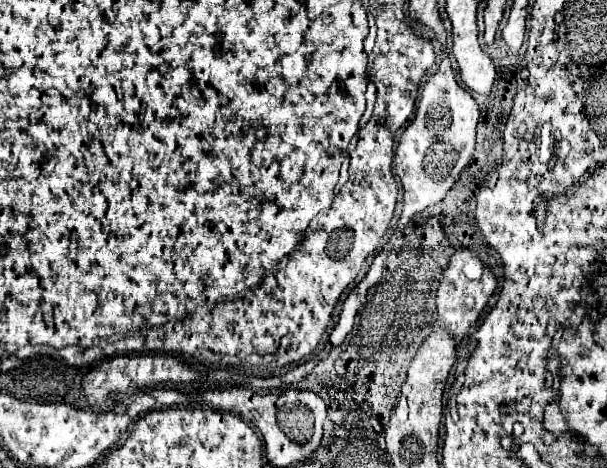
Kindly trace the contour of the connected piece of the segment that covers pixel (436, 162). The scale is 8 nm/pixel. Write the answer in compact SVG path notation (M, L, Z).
M444 63L420 87L420 103L416 115L404 129L396 147L394 165L404 189L404 209L396 231L402 231L402 227L406 227L406 223L418 215L418 211L426 211L426 207L442 207L448 191L452 191L462 169L472 159L480 109L471 95L458 85L458 81L454 87L454 75L451 66Z

